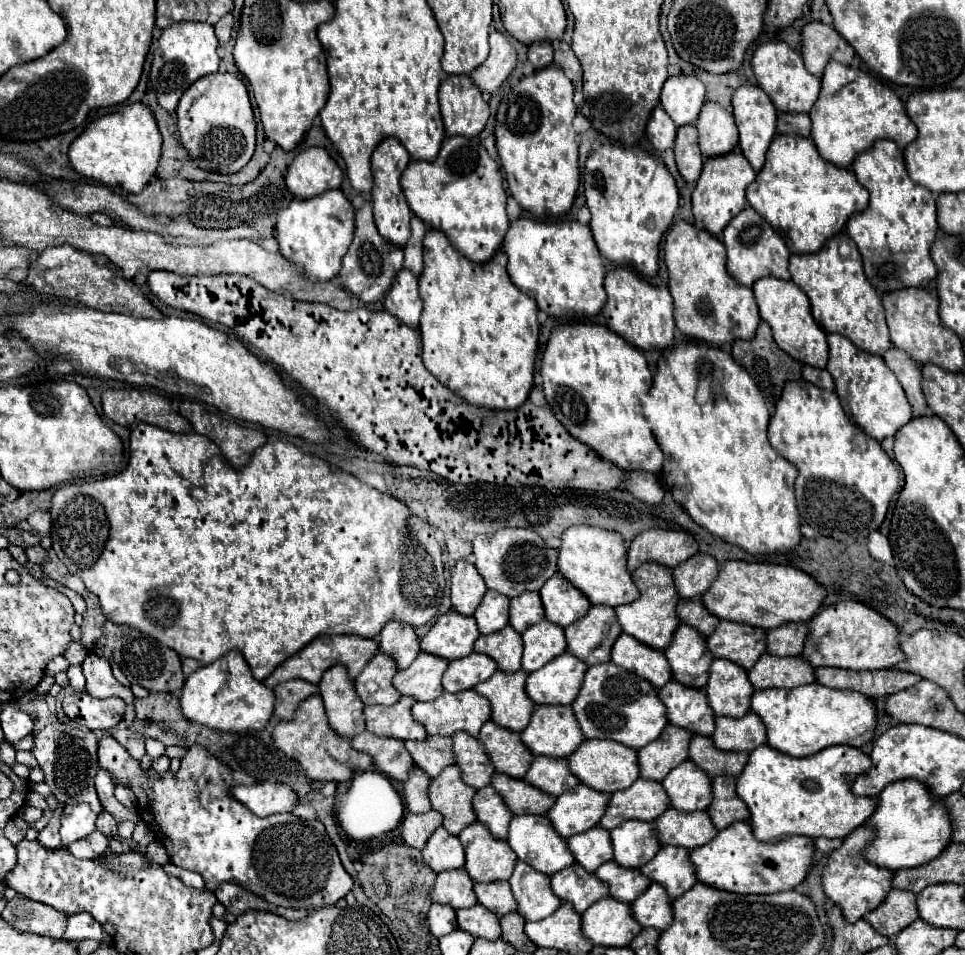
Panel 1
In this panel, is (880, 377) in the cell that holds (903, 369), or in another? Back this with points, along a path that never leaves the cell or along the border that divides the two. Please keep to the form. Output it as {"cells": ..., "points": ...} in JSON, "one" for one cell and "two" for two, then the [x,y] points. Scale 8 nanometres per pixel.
{"cells":"two","points":[[883,356],[886,365],[894,373],[902,389],[904,389],[908,403],[911,405],[913,418]]}

